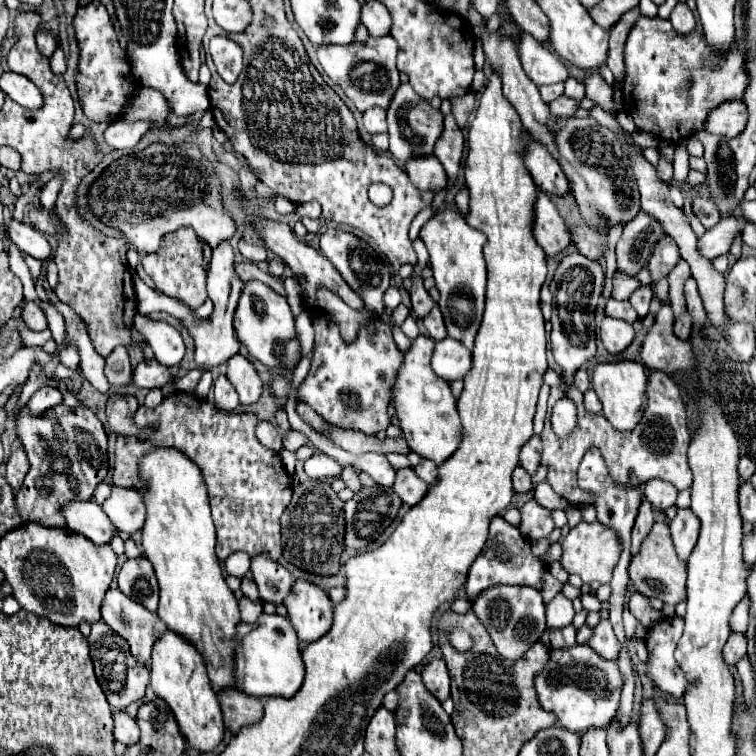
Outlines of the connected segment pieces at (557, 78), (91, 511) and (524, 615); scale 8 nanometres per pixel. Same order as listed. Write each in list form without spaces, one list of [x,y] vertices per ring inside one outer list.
[[[526,32],[522,34],[522,40],[518,44],[518,54],[526,76],[530,76],[530,80],[536,86],[566,82],[568,78],[566,64]]]
[[[96,502],[66,504],[66,508],[62,508],[62,514],[66,514],[70,530],[86,536],[94,544],[110,544],[110,540],[118,534],[114,524],[104,514],[102,506],[98,506]]]
[[[490,588],[490,592],[484,592],[478,596],[478,600],[472,602],[472,608],[478,616],[478,620],[486,626],[496,650],[506,660],[518,660],[532,644],[540,642],[540,636],[546,630],[546,618],[544,618],[544,600],[542,594],[536,588]]]

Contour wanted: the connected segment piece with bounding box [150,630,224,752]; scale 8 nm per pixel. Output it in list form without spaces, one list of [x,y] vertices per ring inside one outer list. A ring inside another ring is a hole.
[[[164,632],[164,636],[158,638],[158,644],[154,646],[154,656],[152,656],[152,680],[150,688],[154,694],[170,706],[178,728],[186,742],[200,750],[200,752],[212,752],[224,738],[224,722],[222,722],[222,710],[218,696],[210,688],[206,680],[206,666],[202,664],[202,656],[194,652],[186,644],[186,640],[180,640],[178,634],[174,632]]]

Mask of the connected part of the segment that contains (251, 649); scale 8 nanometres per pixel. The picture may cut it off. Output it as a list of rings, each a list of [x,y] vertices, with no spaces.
[[[262,614],[254,624],[240,624],[236,636],[236,688],[256,696],[292,698],[304,682],[304,662],[300,640],[288,618],[280,614]]]

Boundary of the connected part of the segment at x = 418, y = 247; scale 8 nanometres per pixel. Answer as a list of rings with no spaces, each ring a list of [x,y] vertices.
[[[419,237],[413,242],[413,247],[418,255],[418,263],[414,266],[414,275],[421,277],[422,270],[428,264],[429,254],[426,246]]]

